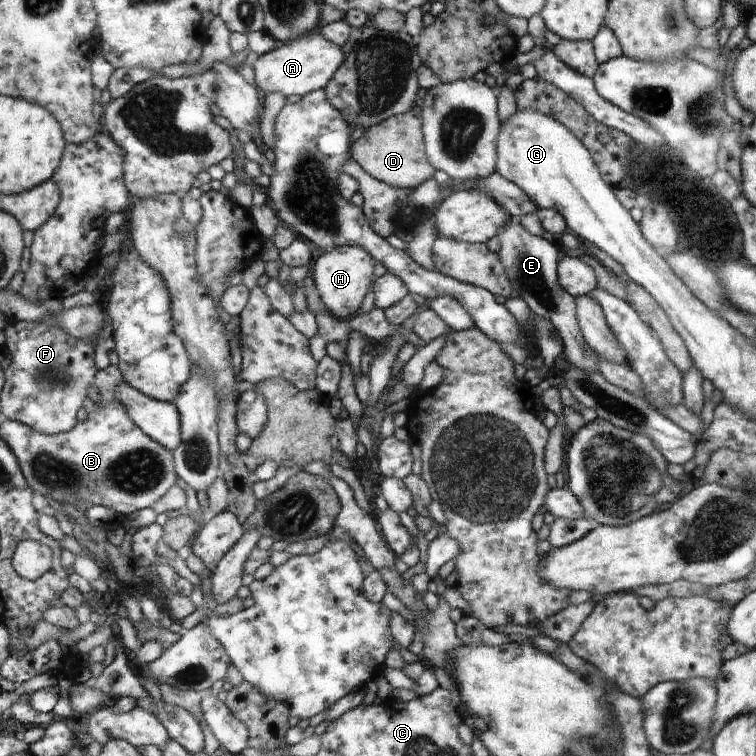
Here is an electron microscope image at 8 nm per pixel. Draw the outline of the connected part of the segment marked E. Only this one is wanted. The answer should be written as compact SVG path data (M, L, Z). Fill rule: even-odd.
M513 217L509 219L509 224L497 237L500 243L500 249L497 251L498 258L501 258L502 266L505 266L515 295L528 304L528 308L535 316L548 318L552 322L562 338L564 357L570 363L576 364L584 370L598 372L598 358L584 340L578 320L576 320L575 298L562 288L558 280L558 247L556 244L548 236L534 236L534 234L526 232L522 228L520 220Z

